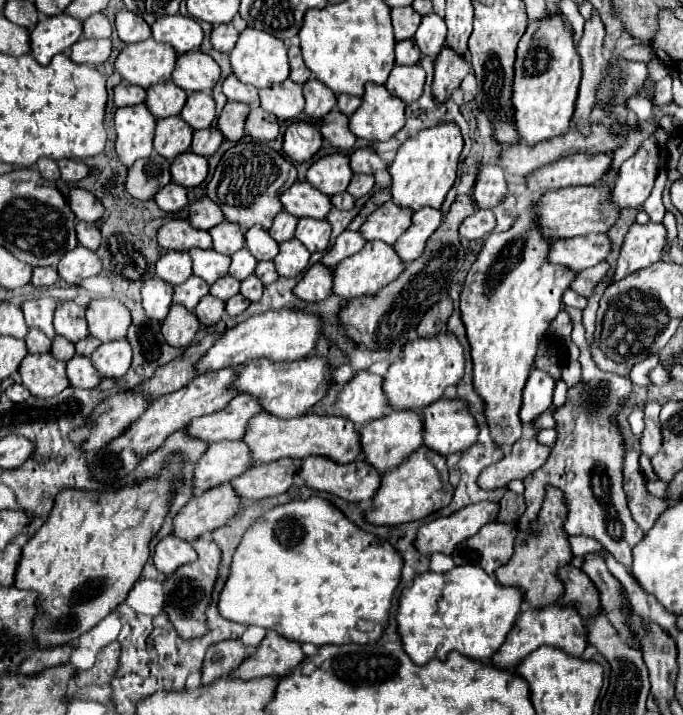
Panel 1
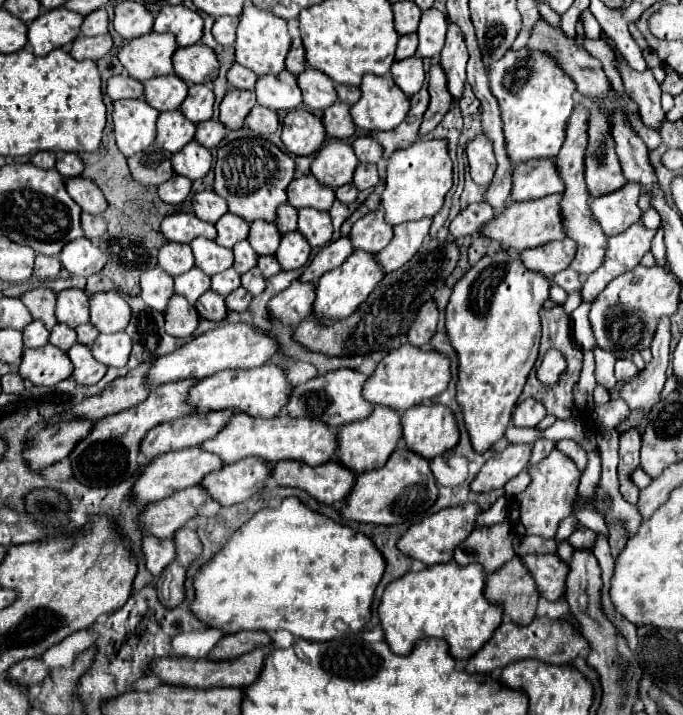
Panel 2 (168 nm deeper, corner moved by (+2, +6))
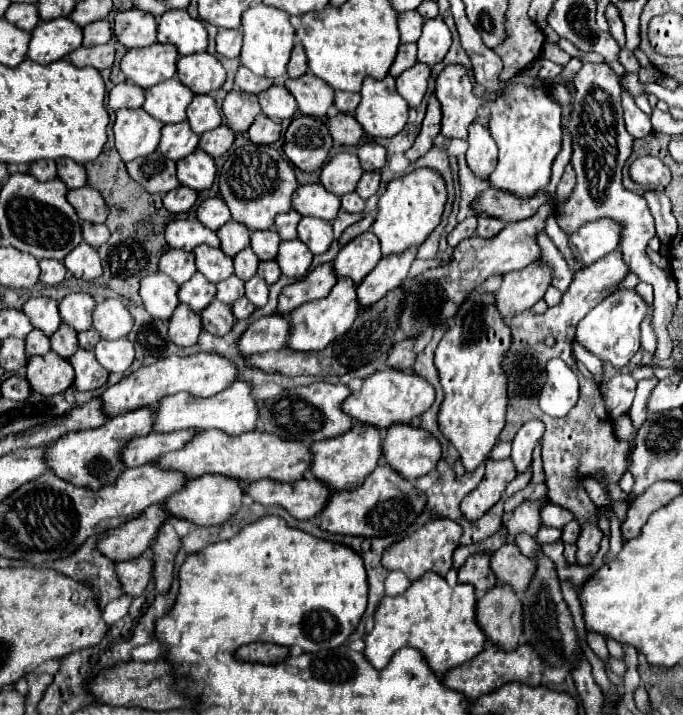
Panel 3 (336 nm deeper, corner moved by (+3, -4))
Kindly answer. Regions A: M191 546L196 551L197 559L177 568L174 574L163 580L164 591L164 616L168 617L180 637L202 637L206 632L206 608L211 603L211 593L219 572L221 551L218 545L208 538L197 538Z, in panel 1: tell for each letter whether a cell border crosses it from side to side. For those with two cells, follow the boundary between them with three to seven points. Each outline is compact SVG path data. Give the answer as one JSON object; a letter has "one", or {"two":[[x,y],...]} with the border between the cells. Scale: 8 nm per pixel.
{"A":"one"}

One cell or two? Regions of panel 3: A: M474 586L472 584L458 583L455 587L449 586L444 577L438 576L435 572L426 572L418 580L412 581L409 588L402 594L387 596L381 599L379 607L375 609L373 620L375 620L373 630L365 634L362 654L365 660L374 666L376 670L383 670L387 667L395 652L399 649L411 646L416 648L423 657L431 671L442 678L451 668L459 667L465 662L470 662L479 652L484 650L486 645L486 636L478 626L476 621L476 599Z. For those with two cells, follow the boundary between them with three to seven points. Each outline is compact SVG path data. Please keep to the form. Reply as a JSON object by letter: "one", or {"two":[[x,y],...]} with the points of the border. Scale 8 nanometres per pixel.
{"A":"one"}

